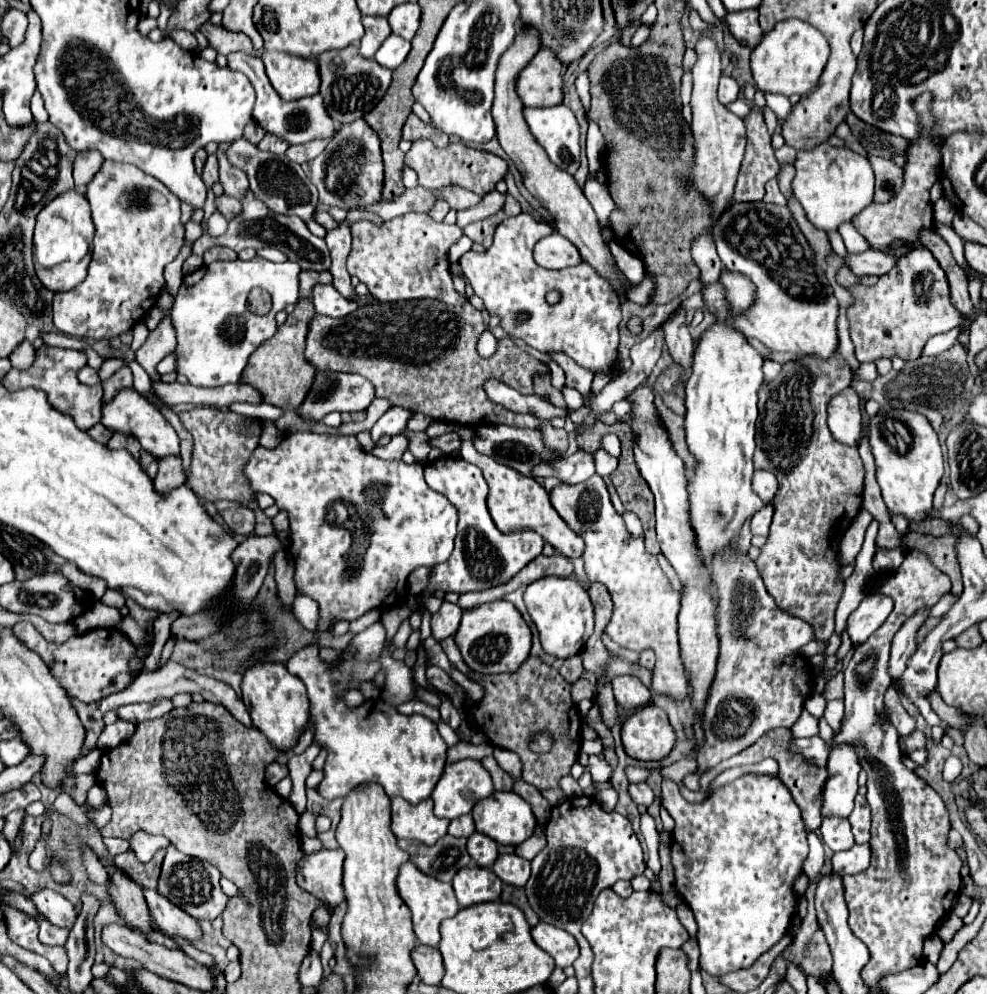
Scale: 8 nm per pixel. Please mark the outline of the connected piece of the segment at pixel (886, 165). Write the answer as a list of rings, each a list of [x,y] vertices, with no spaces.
[[[868,153],[868,161],[876,173],[876,203],[886,203],[902,187],[902,169],[892,159],[882,159]]]

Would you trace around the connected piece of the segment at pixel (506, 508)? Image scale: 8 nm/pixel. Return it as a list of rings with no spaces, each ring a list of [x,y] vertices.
[[[462,427],[460,431],[456,431],[458,437],[462,439],[462,447],[460,447],[460,453],[462,453],[462,459],[468,461],[468,463],[474,463],[476,467],[482,469],[482,475],[490,487],[488,491],[488,511],[492,515],[492,521],[494,525],[502,531],[502,533],[512,533],[512,531],[524,531],[524,529],[530,529],[530,531],[536,531],[546,543],[550,543],[556,551],[560,551],[562,555],[566,555],[568,559],[576,559],[576,557],[582,557],[584,553],[584,541],[578,533],[574,533],[566,521],[562,521],[562,517],[558,517],[556,509],[550,505],[550,499],[548,499],[548,491],[538,485],[532,477],[526,477],[506,465],[500,465],[496,463],[494,459],[490,457],[482,457],[476,449],[472,449],[472,445],[468,443],[468,429]]]

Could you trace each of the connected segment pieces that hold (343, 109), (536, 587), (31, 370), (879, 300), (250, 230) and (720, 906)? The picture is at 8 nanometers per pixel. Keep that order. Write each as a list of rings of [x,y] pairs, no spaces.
[[[348,45],[340,51],[324,51],[316,57],[320,73],[320,95],[324,97],[326,111],[334,123],[350,123],[372,111],[386,95],[392,79],[392,71],[378,65],[374,59],[366,59],[358,53],[358,45]]]
[[[554,575],[542,577],[526,587],[524,601],[532,621],[538,627],[540,643],[546,653],[558,659],[566,659],[580,653],[580,649],[584,647],[586,639],[592,635],[594,629],[594,607],[586,589],[578,581]]]
[[[42,345],[40,349],[36,349],[34,363],[28,369],[14,369],[12,367],[6,373],[6,377],[2,379],[2,385],[10,391],[18,391],[24,387],[34,387],[34,389],[44,391],[48,395],[48,403],[56,411],[70,415],[82,431],[88,431],[102,417],[102,387],[98,387],[98,385],[86,387],[86,385],[80,385],[76,381],[76,373],[78,373],[78,369],[82,369],[82,365],[86,365],[86,355],[82,351]]]
[[[926,247],[900,257],[894,269],[882,275],[874,287],[856,285],[850,287],[850,291],[854,295],[854,305],[848,307],[848,321],[858,361],[874,363],[880,357],[890,359],[894,355],[904,361],[914,361],[932,335],[950,331],[962,321],[954,305],[950,305],[946,273],[942,273],[942,267]]]
[[[250,189],[246,191],[246,195],[242,199],[242,211],[228,221],[228,231],[222,237],[218,237],[218,245],[226,245],[234,251],[242,251],[242,249],[248,249],[248,247],[262,249],[266,245],[278,247],[282,253],[288,255],[290,261],[300,263],[302,269],[330,271],[330,265],[332,265],[330,251],[328,251],[324,239],[312,235],[310,229],[306,227],[306,223],[300,217],[286,217],[286,215],[270,211],[260,199],[256,199],[252,195]]]
[[[744,775],[730,785],[716,789],[704,803],[688,803],[680,795],[678,785],[664,779],[662,807],[676,821],[672,831],[672,863],[676,869],[674,887],[694,911],[698,923],[700,967],[716,977],[748,969],[762,953],[784,937],[796,909],[792,883],[802,873],[808,841],[802,815],[790,797],[790,789],[786,789],[774,775]]]

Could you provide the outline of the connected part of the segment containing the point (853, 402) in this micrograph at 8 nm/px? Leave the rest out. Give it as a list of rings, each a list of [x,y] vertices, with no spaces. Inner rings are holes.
[[[852,387],[836,393],[828,405],[828,427],[836,441],[844,445],[854,445],[860,437],[860,397]]]

